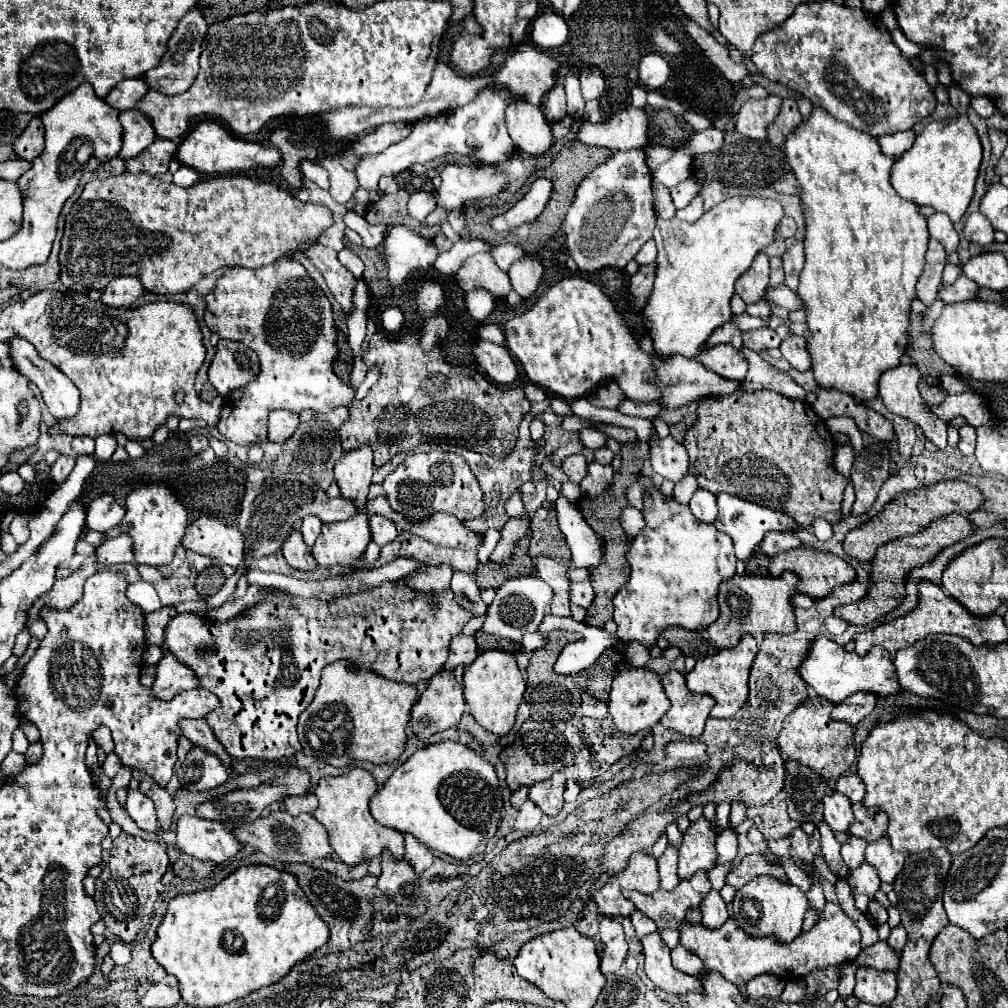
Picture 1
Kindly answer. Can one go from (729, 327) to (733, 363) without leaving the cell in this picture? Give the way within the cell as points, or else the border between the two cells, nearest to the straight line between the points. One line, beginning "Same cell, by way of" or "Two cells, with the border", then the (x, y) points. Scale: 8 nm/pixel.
Two cells, with the border (700, 351), (713, 348), (718, 344), (730, 344), (730, 346), (733, 346), (734, 348), (740, 350)

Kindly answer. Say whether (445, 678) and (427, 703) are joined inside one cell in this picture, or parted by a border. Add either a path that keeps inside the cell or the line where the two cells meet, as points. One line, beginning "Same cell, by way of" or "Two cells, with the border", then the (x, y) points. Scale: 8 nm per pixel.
Same cell, by way of (440, 700)

